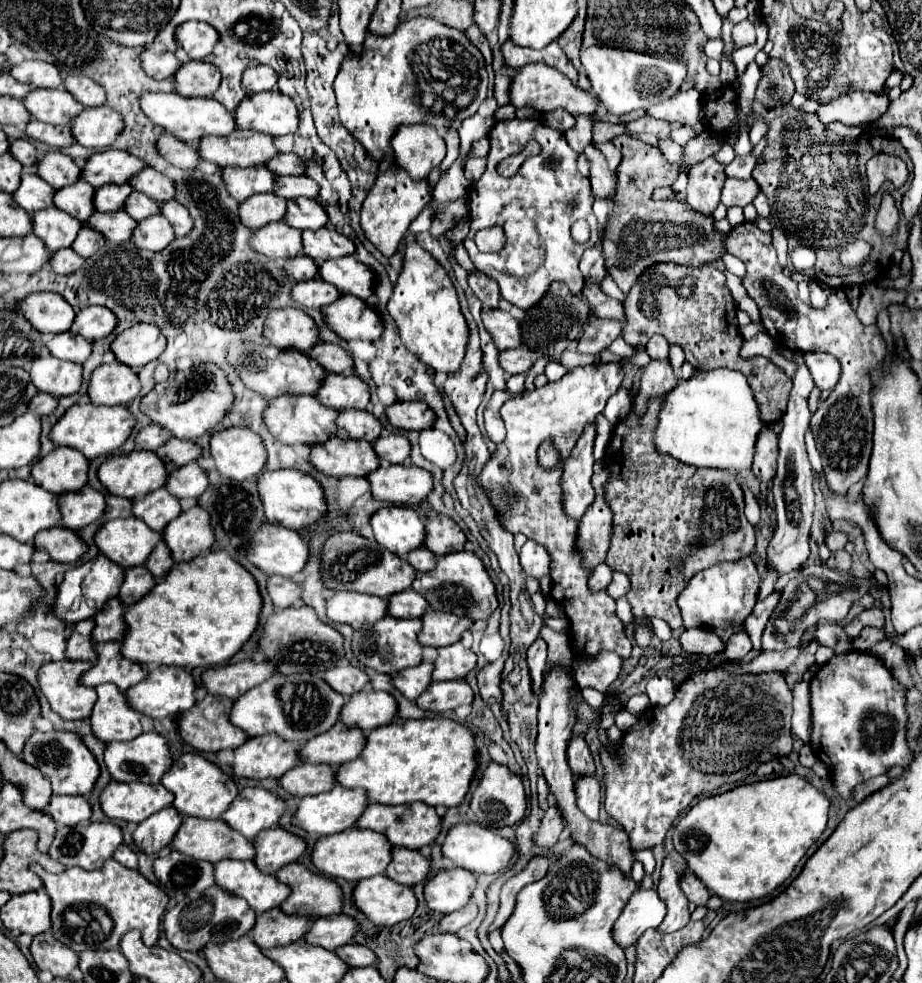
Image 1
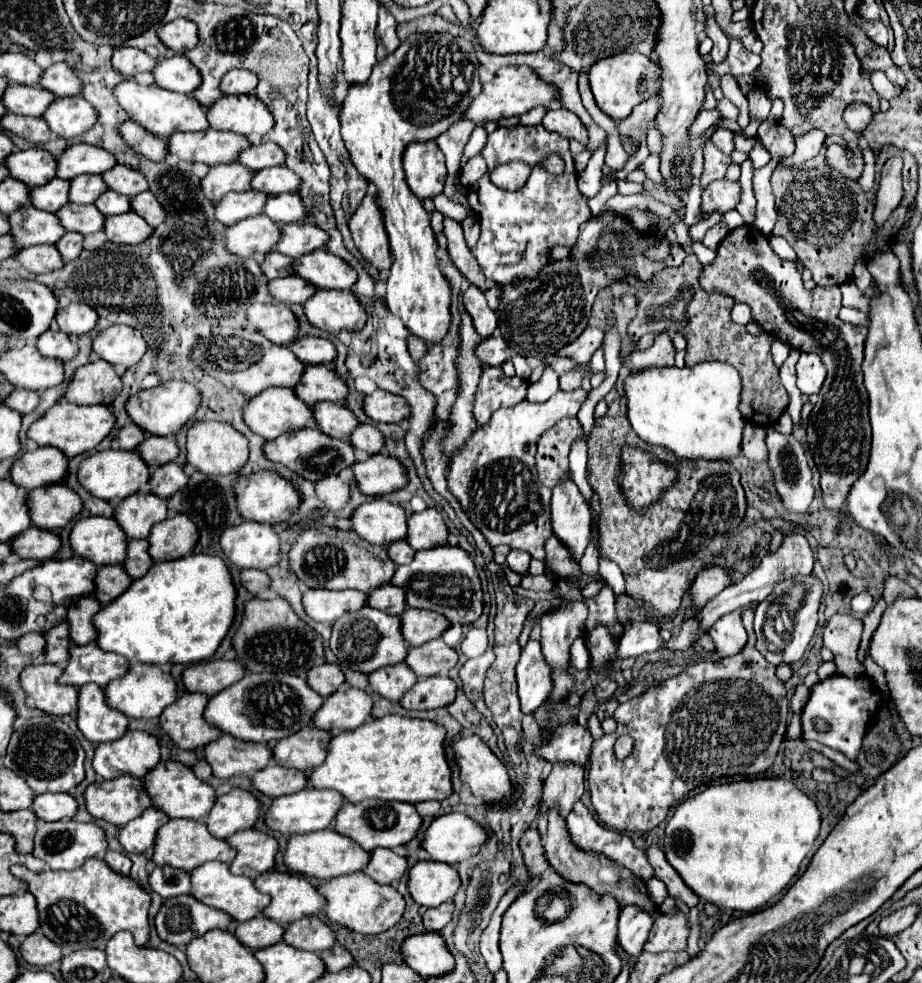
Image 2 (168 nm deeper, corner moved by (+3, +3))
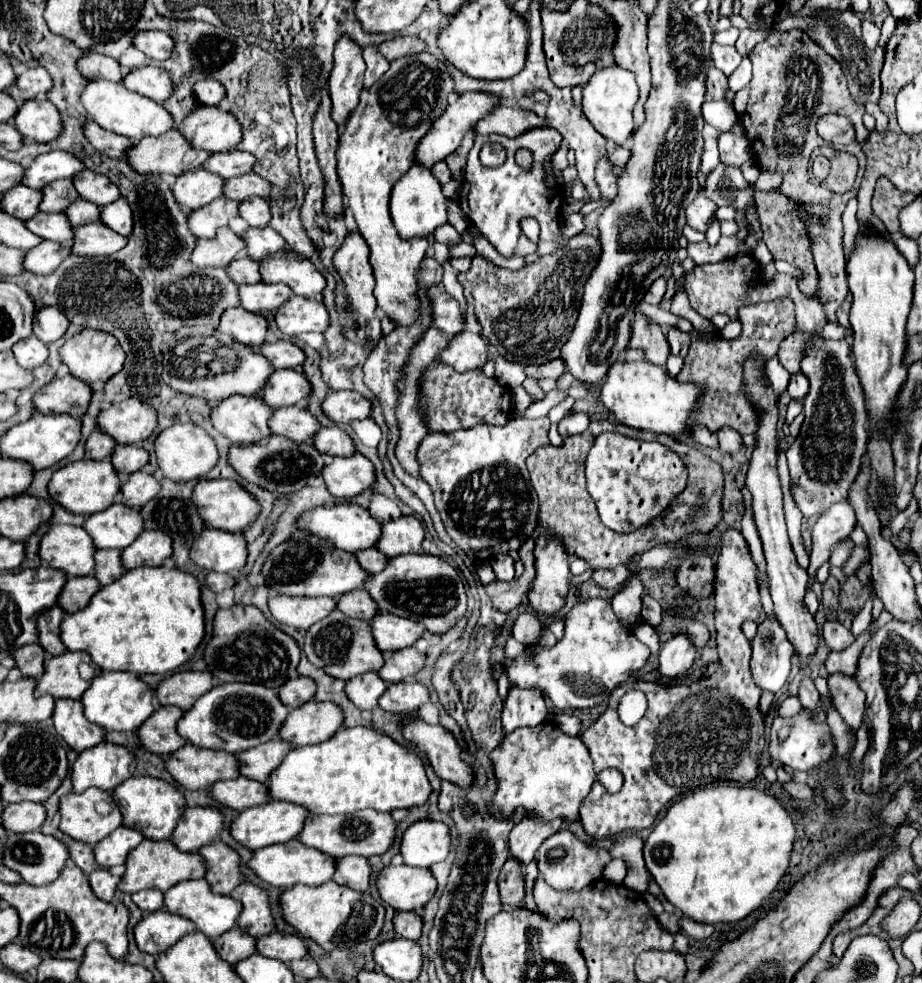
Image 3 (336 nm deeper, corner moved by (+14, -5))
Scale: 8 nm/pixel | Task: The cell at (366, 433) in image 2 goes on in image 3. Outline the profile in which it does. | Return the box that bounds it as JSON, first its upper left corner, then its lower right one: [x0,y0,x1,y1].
[312,426,354,456]

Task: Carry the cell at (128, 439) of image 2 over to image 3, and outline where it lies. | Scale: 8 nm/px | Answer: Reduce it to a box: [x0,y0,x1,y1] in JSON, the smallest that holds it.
[86,430,116,460]

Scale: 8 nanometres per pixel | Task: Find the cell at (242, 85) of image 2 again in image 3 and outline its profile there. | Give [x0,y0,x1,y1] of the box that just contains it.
[194,80,226,106]

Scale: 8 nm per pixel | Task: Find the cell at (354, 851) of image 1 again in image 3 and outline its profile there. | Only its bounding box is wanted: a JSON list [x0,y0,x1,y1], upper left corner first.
[246,840,336,888]

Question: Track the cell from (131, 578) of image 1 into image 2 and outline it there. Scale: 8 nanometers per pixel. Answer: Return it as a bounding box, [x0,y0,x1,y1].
[95,564,133,606]

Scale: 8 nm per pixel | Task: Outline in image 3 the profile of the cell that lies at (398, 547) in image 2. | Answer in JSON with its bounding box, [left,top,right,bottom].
[356,548,388,574]

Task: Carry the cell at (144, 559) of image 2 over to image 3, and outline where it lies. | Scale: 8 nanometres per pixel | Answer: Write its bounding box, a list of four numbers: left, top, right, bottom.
[94,550,122,586]

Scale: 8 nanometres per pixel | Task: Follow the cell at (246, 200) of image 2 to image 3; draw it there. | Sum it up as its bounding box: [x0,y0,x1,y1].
[188,196,238,238]

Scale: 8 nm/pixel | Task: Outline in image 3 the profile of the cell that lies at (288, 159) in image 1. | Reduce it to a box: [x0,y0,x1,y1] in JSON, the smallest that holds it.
[202,150,256,178]

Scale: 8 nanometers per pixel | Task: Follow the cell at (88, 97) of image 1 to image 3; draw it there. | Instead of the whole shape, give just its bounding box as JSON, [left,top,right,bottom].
[8,68,52,104]

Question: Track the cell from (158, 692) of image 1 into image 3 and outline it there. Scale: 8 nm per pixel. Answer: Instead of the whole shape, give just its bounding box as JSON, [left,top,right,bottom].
[80,672,154,730]

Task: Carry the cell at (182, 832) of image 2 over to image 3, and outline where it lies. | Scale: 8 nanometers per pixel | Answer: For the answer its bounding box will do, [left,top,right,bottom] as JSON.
[118,840,206,894]

